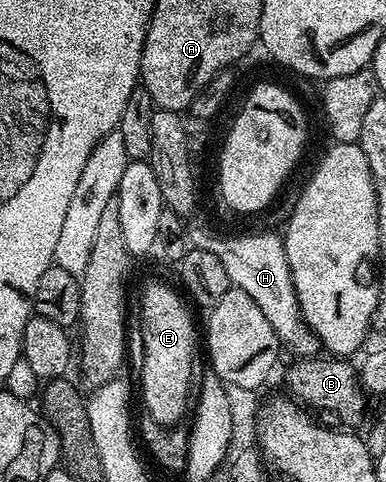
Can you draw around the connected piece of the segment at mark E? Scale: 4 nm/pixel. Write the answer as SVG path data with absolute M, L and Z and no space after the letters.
M148 283L140 295L140 339L144 342L144 360L140 363L140 399L148 410L149 418L170 428L181 422L184 410L188 407L188 411L190 407L188 370L192 331L197 327L184 304L185 296L177 291L168 283Z

